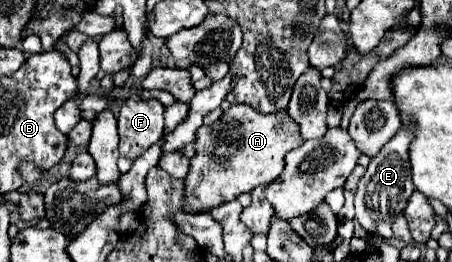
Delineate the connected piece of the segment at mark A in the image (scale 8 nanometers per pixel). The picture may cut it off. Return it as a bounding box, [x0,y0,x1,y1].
[184,105,304,213]

